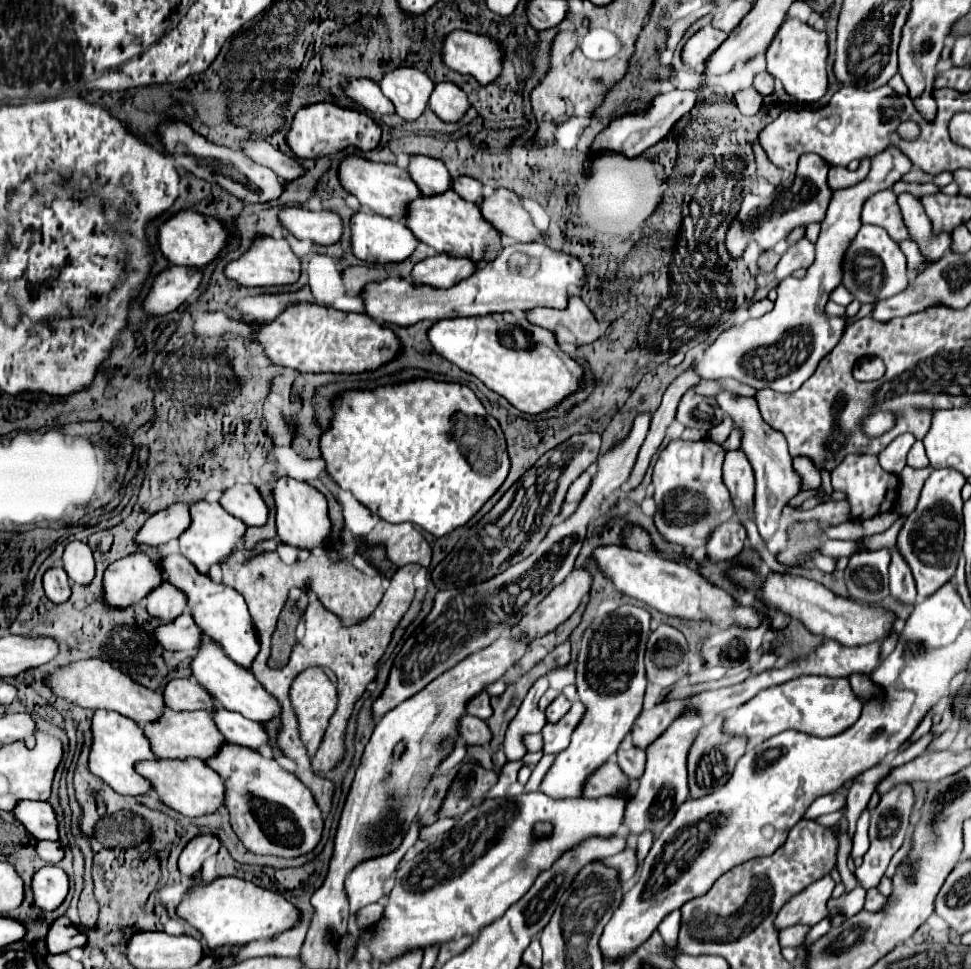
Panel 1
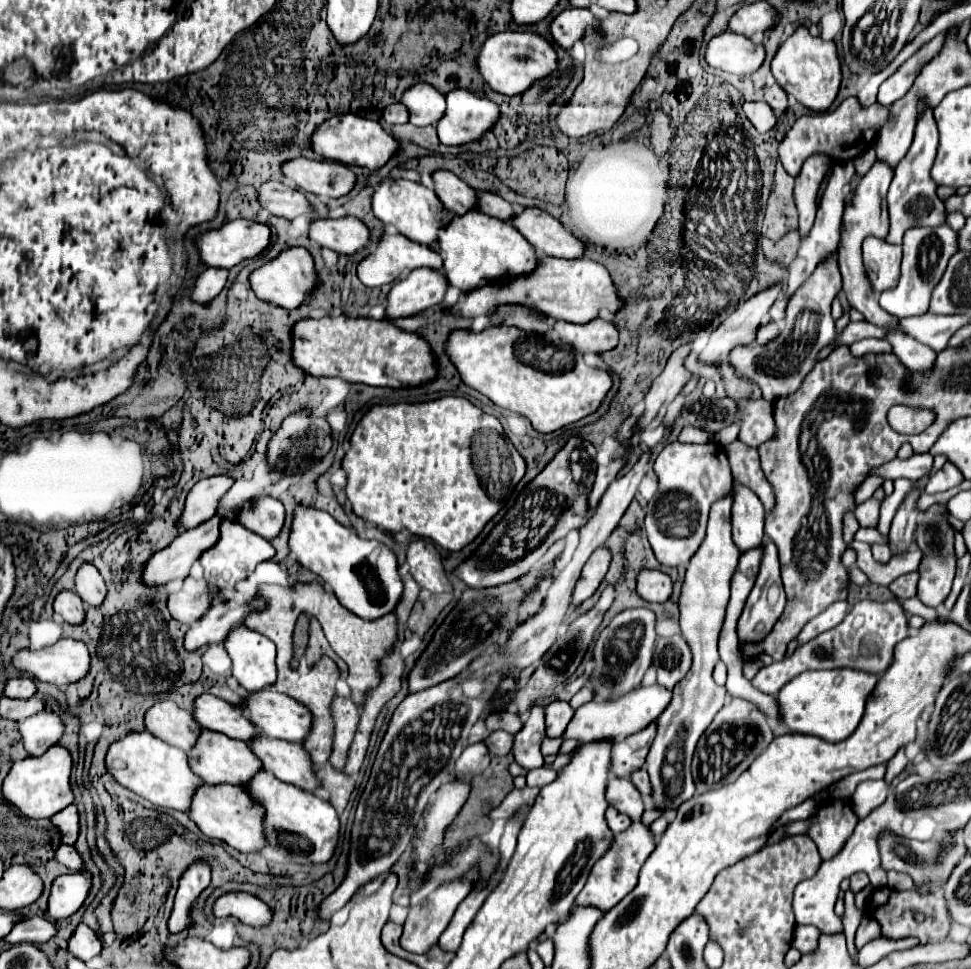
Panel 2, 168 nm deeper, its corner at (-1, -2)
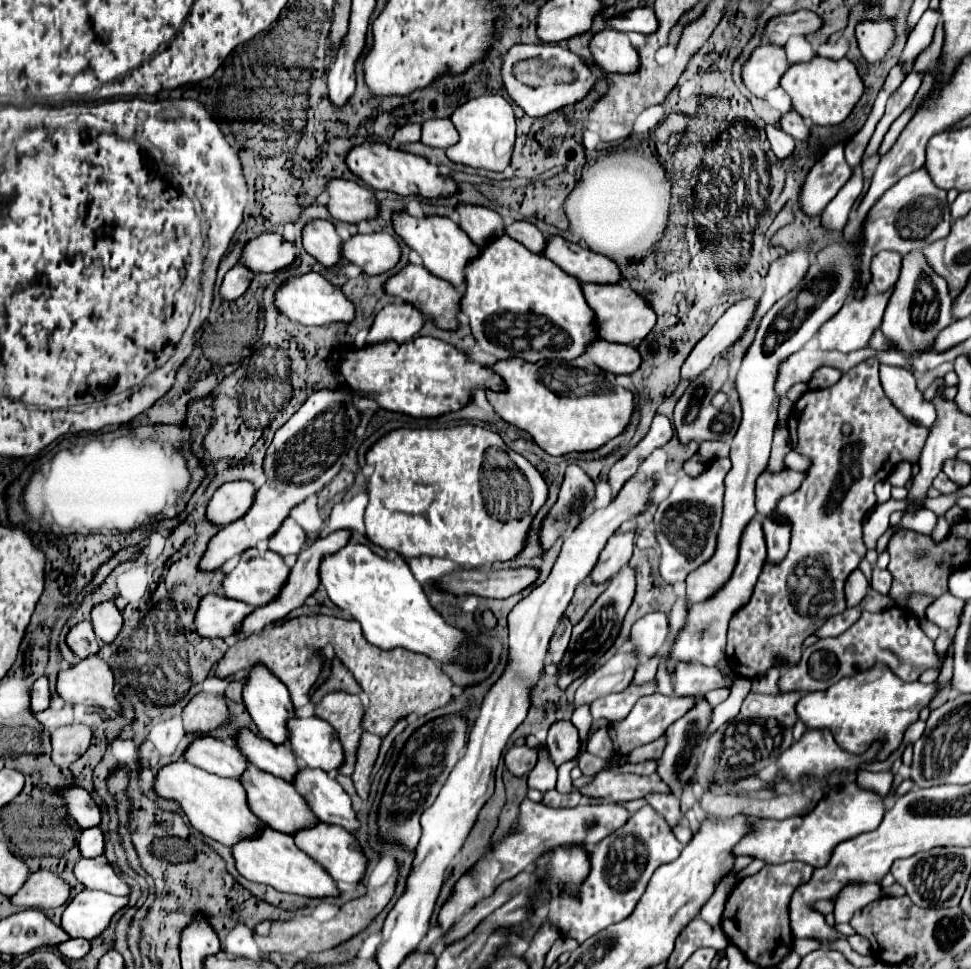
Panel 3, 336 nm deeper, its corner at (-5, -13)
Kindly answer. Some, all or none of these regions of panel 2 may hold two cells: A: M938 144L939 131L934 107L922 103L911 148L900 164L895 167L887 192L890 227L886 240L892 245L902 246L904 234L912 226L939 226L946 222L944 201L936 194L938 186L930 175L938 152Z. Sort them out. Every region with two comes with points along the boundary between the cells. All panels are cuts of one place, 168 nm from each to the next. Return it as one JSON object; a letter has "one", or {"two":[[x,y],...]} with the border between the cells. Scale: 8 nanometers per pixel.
{"A":"one"}

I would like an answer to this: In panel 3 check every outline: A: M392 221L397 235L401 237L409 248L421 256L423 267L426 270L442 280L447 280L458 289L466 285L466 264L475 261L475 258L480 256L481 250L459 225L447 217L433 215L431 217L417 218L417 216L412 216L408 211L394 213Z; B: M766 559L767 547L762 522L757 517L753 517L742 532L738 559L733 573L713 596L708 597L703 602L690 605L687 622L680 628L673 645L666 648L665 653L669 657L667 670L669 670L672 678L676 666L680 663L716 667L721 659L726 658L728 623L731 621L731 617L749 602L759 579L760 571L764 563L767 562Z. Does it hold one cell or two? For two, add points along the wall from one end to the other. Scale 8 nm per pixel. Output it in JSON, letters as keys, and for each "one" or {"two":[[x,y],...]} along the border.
{"A":"one","B":"one"}

